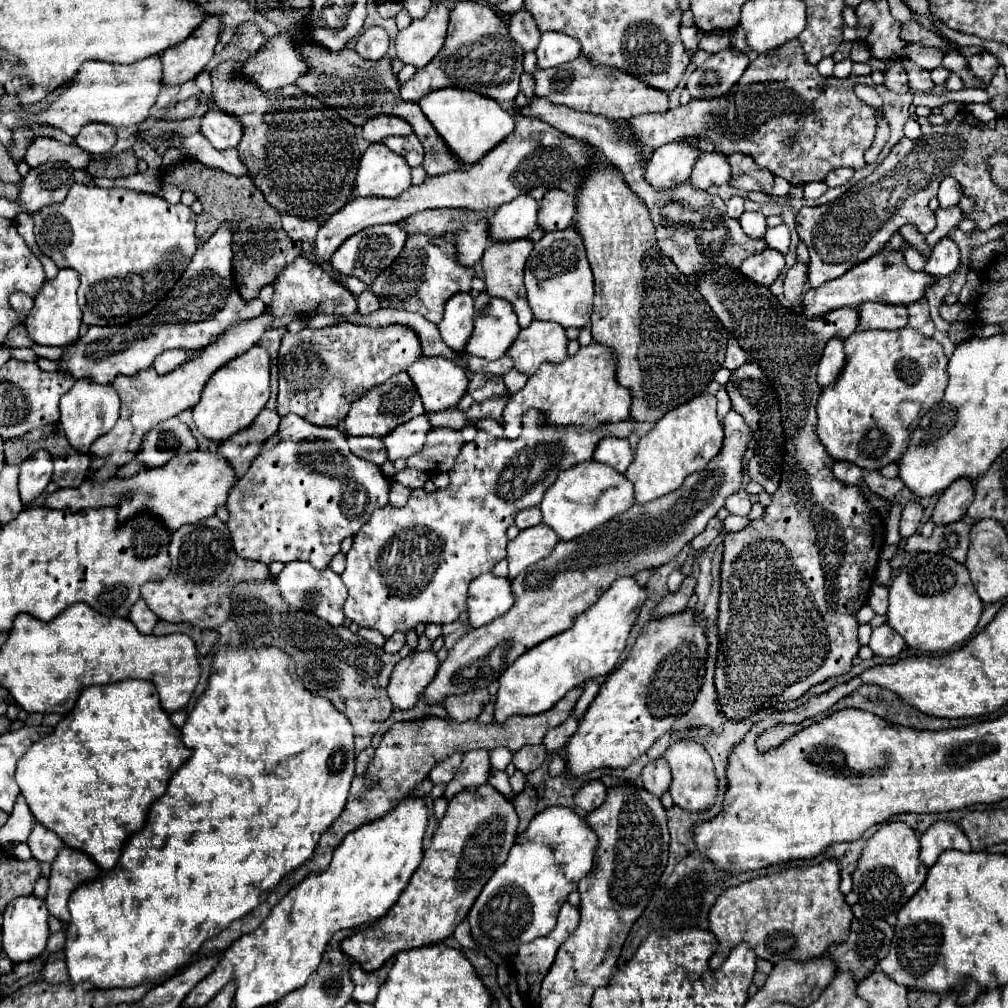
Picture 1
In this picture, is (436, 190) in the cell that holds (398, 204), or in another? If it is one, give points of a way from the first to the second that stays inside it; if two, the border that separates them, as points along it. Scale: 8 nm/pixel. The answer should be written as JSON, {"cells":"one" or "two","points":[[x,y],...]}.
{"cells":"one","points":[[419,201]]}

